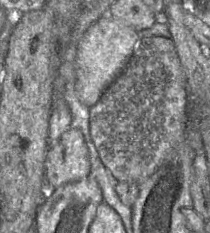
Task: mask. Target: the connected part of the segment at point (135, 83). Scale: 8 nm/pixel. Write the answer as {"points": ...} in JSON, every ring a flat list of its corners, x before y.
{"points":[[140,38,117,79,89,109,92,141,103,164,118,181,116,193,132,208,139,185,173,158,185,142,187,81,171,38]]}

